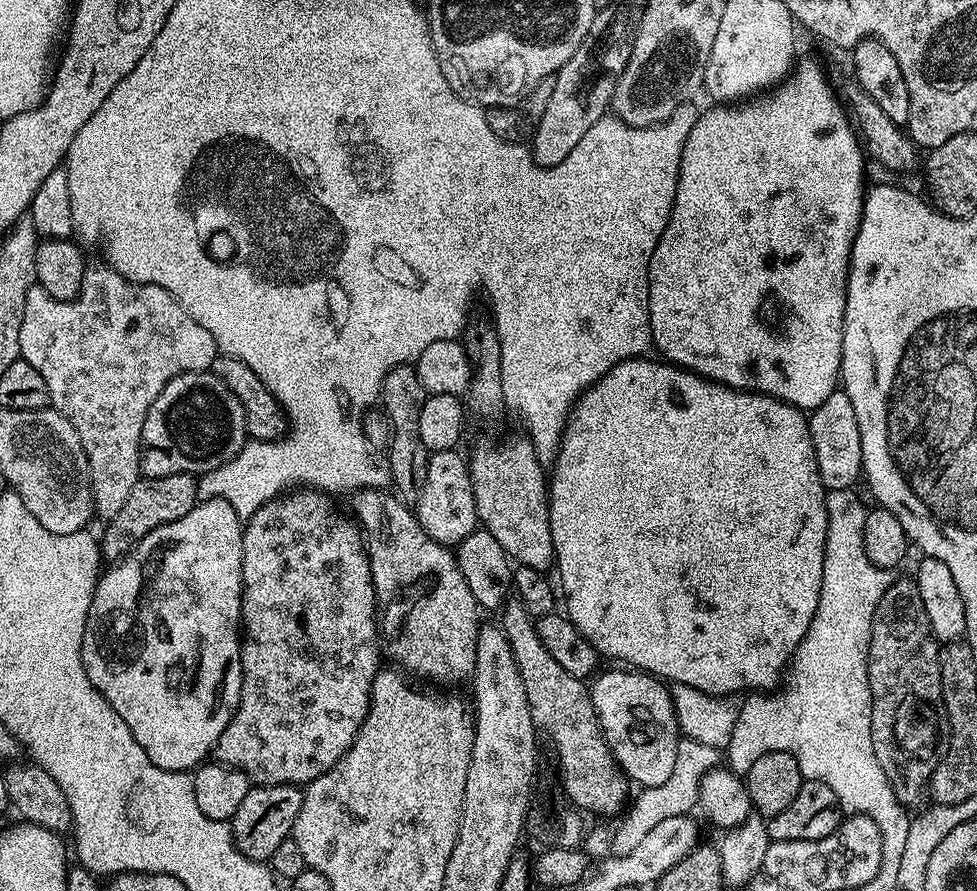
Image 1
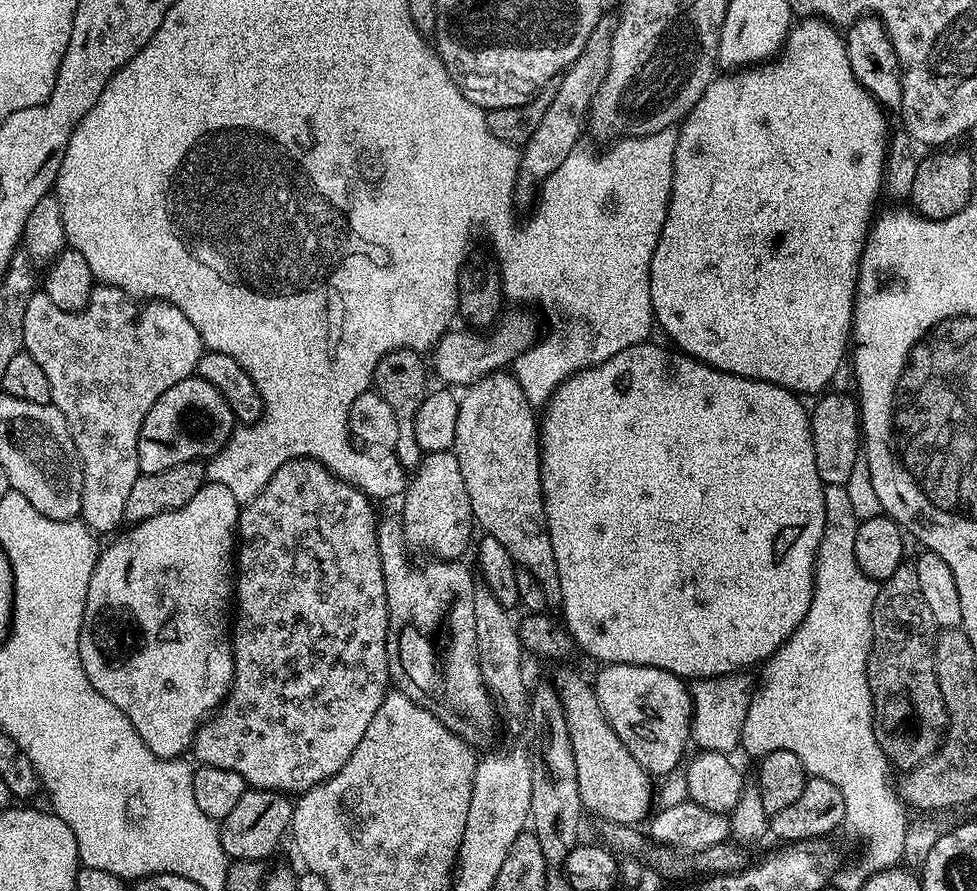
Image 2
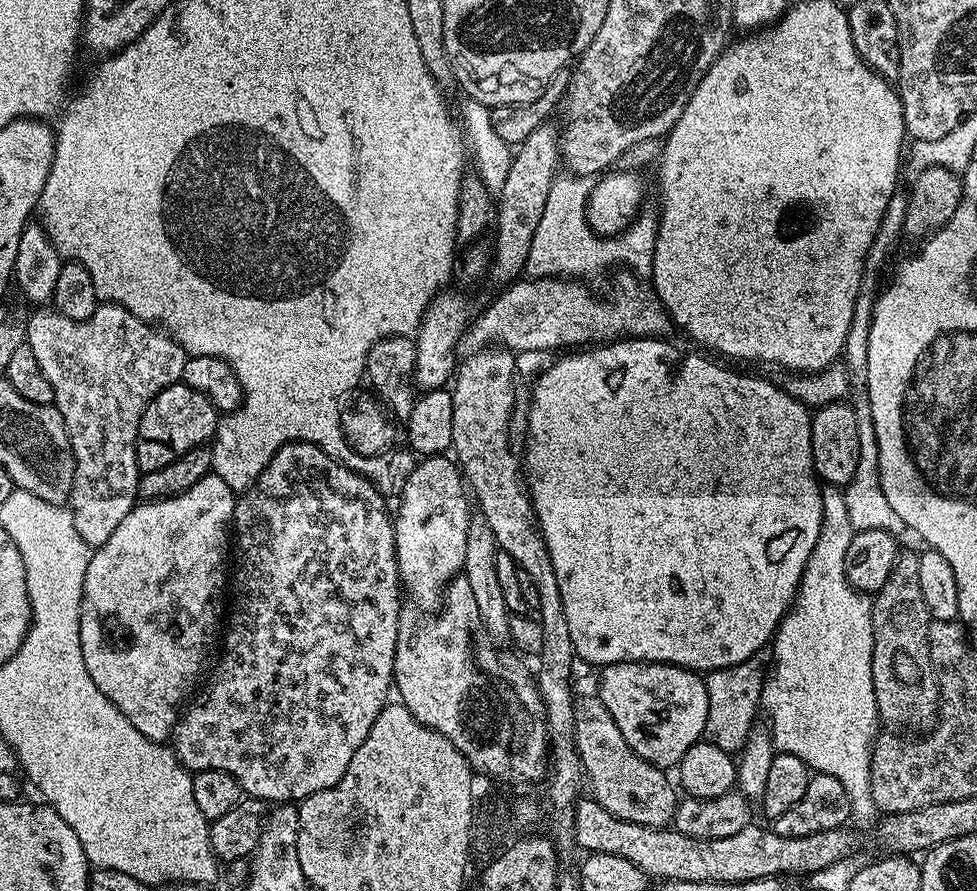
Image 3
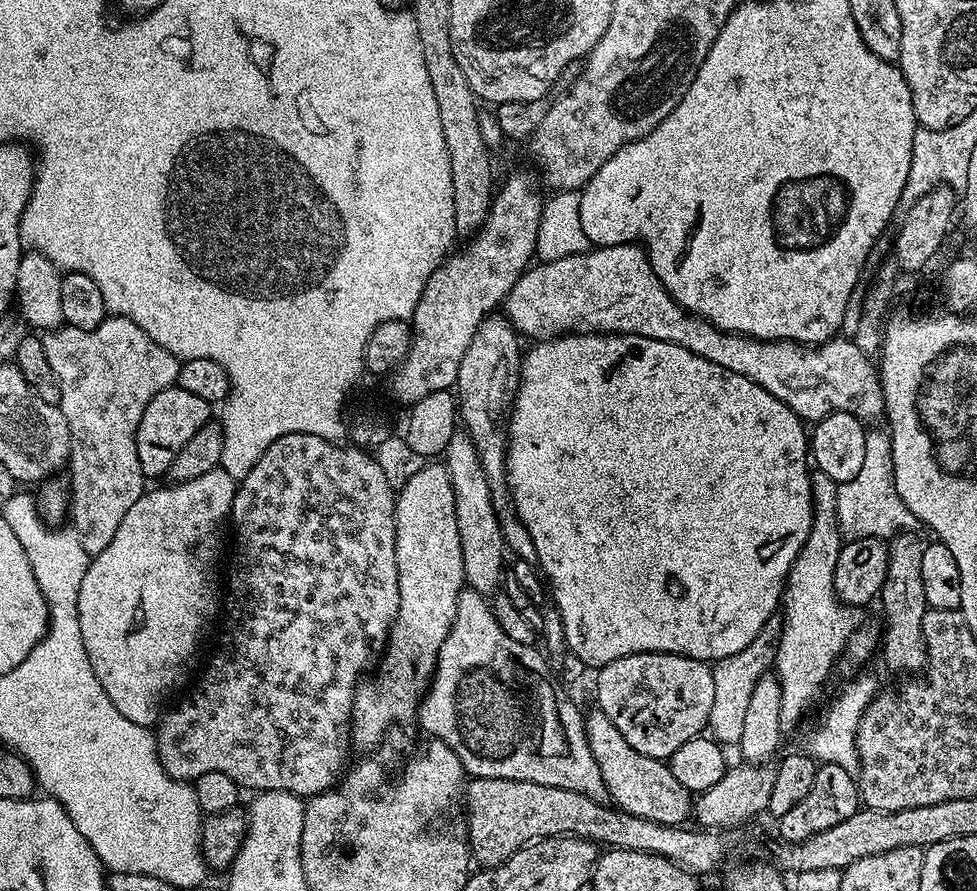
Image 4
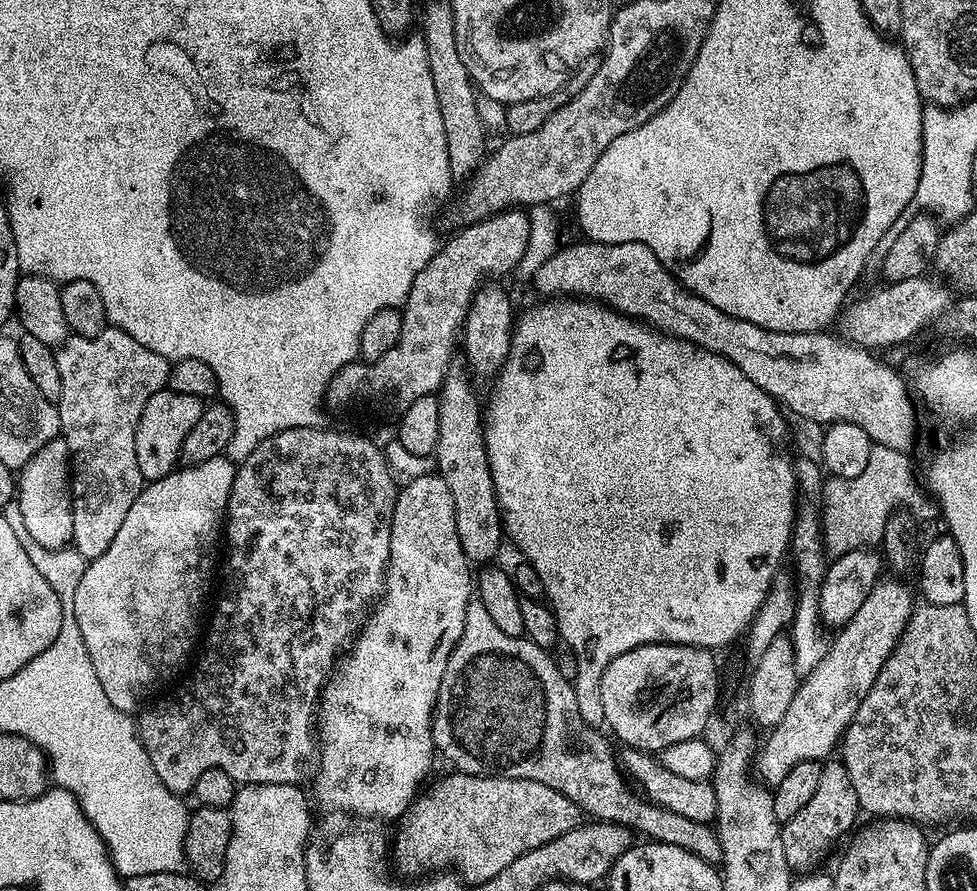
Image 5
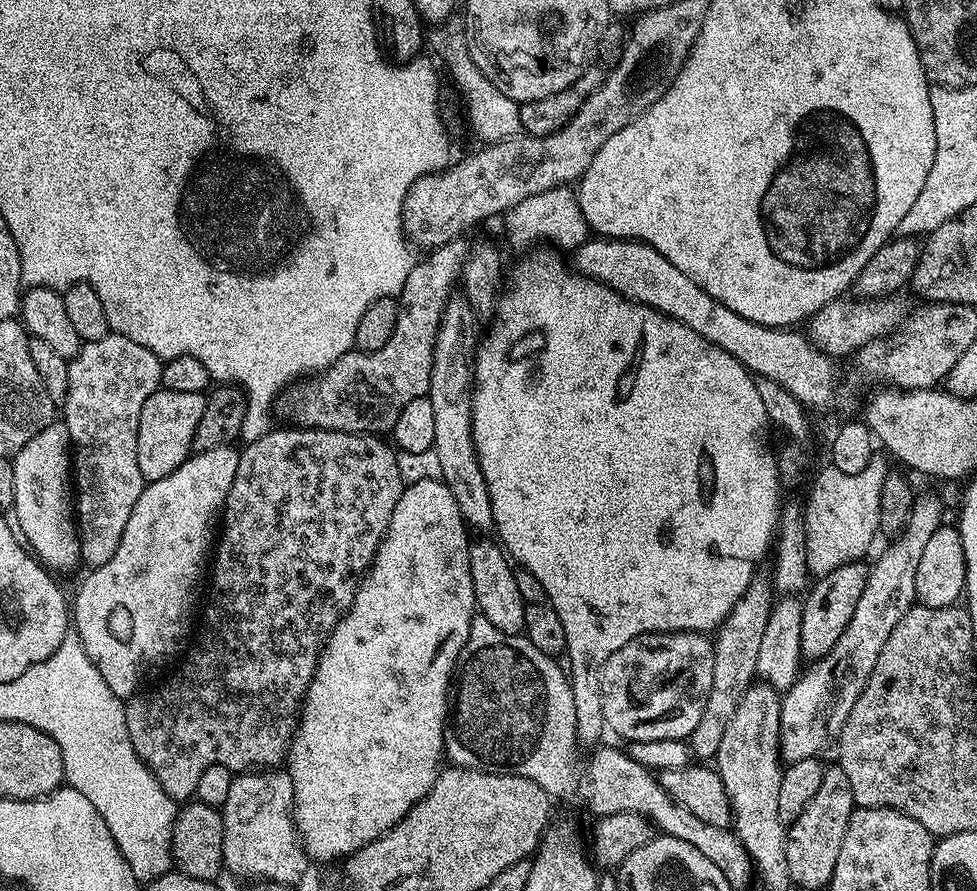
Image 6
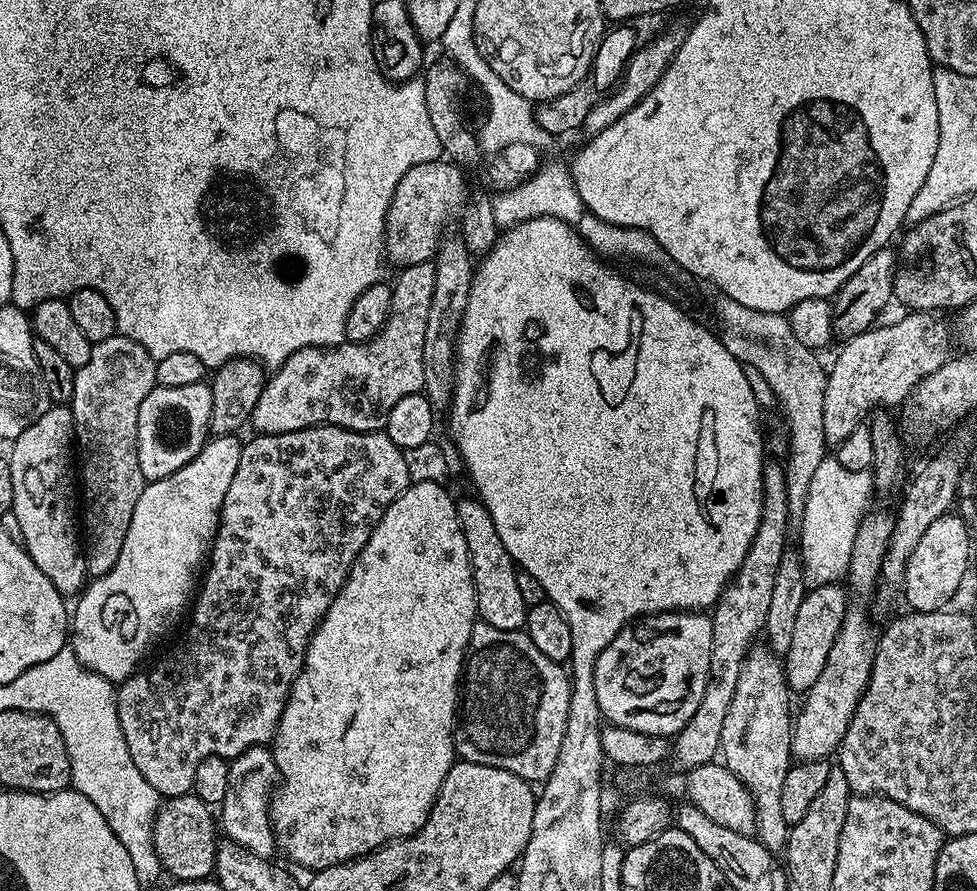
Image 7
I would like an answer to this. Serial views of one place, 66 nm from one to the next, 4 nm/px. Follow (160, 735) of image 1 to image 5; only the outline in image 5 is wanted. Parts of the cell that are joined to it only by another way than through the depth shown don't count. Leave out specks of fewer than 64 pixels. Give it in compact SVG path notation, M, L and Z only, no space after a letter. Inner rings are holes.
M222 455L210 458L210 462L177 467L168 475L163 476L162 479L145 483L144 488L138 494L138 498L134 498L134 506L130 506L130 511L126 514L126 519L122 521L122 527L118 530L117 536L114 537L114 542L110 542L110 546L106 548L106 554L87 561L82 574L82 582L78 582L78 590L74 598L74 618L78 622L78 630L82 630L82 642L86 642L86 654L90 654L94 674L98 674L98 682L101 683L102 690L108 692L111 704L118 706L118 710L129 714L135 713L145 703L145 701L143 702L144 696L140 692L146 691L148 684L154 683L159 676L174 671L191 654L192 647L194 647L193 652L197 647L198 637L202 632L200 615L204 612L204 603L208 600L208 591L211 588L213 591L214 588L212 555L216 552L216 531L219 528L221 531L222 521L225 519L228 510L230 486L234 486L236 470L237 465L229 460L227 455Z

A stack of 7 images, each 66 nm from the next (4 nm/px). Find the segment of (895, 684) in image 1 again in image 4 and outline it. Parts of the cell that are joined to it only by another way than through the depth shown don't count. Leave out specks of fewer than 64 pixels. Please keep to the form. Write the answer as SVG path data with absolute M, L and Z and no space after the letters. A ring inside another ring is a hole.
M900 531L887 541L888 565L886 582L878 597L878 605L884 611L882 625L882 652L884 664L892 672L920 674L925 671L928 651L924 646L922 618L928 613L926 590L922 586L922 554L925 541L916 537L915 531Z

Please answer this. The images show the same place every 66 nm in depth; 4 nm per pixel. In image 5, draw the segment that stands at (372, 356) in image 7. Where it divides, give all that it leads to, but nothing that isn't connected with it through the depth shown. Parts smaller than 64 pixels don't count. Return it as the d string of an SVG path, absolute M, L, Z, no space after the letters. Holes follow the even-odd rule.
M519 207L499 212L497 216L488 216L479 220L477 224L469 224L459 230L461 232L457 236L450 237L445 244L443 241L437 247L428 265L420 271L418 278L414 278L414 286L410 286L408 299L402 305L402 334L396 345L386 350L382 358L371 362L353 362L338 370L336 376L328 383L326 404L329 409L348 408L356 399L360 399L362 403L369 404L372 408L381 408L386 415L396 418L414 402L418 402L418 398L439 393L453 363L452 351L455 348L457 351L458 337L461 335L468 308L475 298L477 289L489 278L500 278L496 276L504 276L507 272L508 275L515 273L530 238L528 212Z

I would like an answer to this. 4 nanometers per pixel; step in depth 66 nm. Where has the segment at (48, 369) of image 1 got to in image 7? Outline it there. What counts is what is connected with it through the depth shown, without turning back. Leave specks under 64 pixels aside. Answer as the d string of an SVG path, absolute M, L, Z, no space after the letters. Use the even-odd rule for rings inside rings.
M119 334L93 344L90 362L76 369L70 407L76 427L74 440L78 445L78 476L82 481L82 547L89 577L114 570L114 562L122 554L122 542L126 542L126 530L130 530L130 518L134 518L134 506L142 498L146 481L142 466L138 466L138 409L142 407L142 398L155 387L156 361L148 349Z

